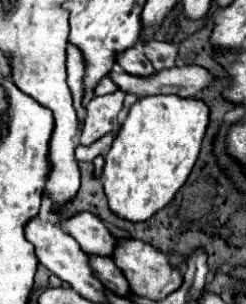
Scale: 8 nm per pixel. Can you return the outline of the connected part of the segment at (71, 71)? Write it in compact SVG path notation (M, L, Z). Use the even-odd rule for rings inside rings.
M67 43L67 47L65 47L65 71L67 71L67 85L69 85L71 95L73 95L73 107L77 111L79 127L81 127L81 123L85 119L85 107L83 107L85 63L83 63L81 51L73 43Z

